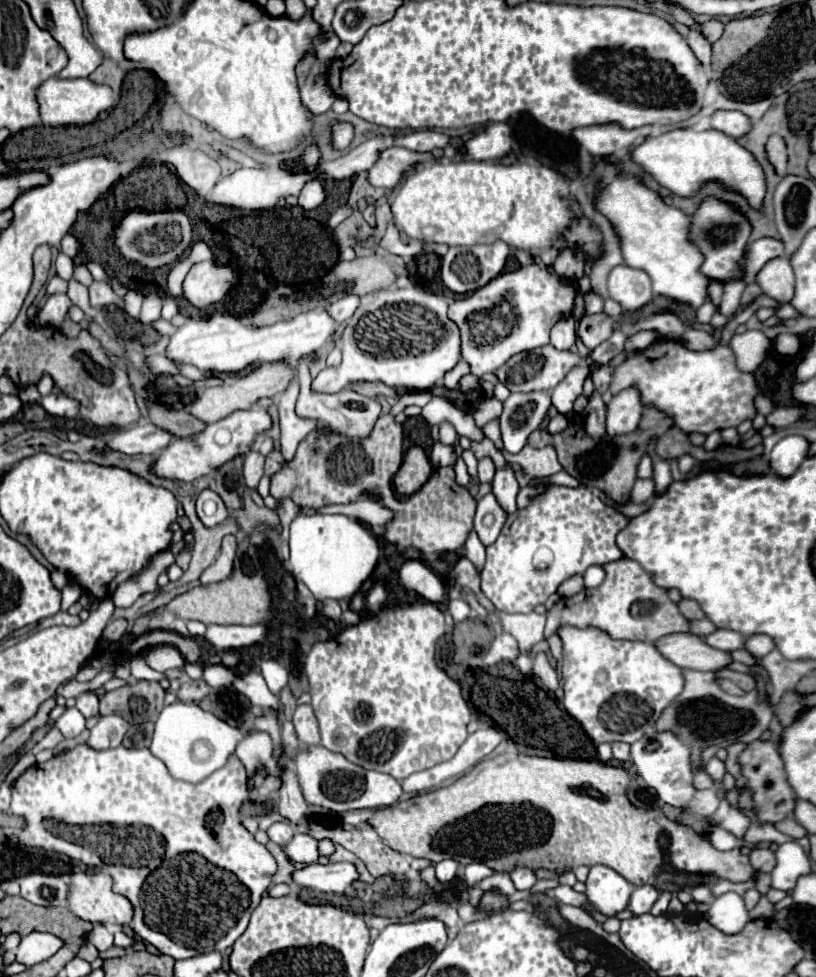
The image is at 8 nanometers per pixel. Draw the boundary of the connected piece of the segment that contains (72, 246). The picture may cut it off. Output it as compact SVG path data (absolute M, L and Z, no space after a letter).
M64 235L64 239L60 241L60 249L62 249L62 253L64 253L64 255L74 257L74 255L78 255L80 245L78 245L78 241L76 241L72 235Z

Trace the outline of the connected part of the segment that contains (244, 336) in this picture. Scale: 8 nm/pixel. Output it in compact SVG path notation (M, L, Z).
M312 309L312 311L300 313L292 321L282 321L268 327L248 327L248 325L242 325L232 315L222 315L214 311L208 317L198 317L198 319L188 317L186 323L180 329L176 329L176 333L172 335L166 355L172 361L196 365L200 371L210 369L220 373L242 371L244 367L252 363L278 361L278 359L284 359L290 365L296 365L308 353L322 349L322 345L330 341L334 329L336 329L336 321L324 309Z

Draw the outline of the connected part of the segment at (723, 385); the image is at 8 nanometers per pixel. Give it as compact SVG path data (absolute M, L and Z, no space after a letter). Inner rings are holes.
M658 339L654 345L634 351L632 355L626 357L626 361L622 365L614 367L610 393L616 395L628 387L638 389L642 405L656 407L658 411L668 415L674 421L674 427L678 427L680 431L684 431L684 433L698 431L704 435L724 429L724 427L738 427L744 419L752 419L756 415L754 397L758 393L762 393L760 387L756 385L756 379L752 373L738 371L736 357L730 347L718 345L710 351L690 351L682 345L682 341L676 341L676 339Z

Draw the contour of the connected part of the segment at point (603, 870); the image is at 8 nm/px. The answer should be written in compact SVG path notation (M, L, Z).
M606 865L590 867L586 895L590 903L606 917L614 917L628 907L634 885Z

